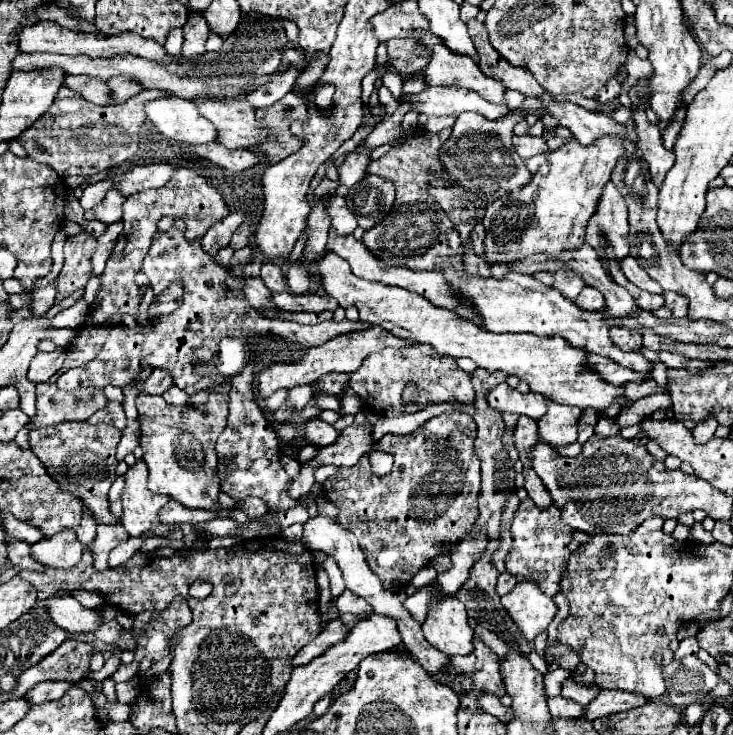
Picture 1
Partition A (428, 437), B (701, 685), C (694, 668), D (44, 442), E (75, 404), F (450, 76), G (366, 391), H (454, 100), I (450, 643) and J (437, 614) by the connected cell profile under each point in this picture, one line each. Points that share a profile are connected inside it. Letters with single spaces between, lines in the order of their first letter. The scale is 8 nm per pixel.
A
B C
D
E
F
G
H
I J

